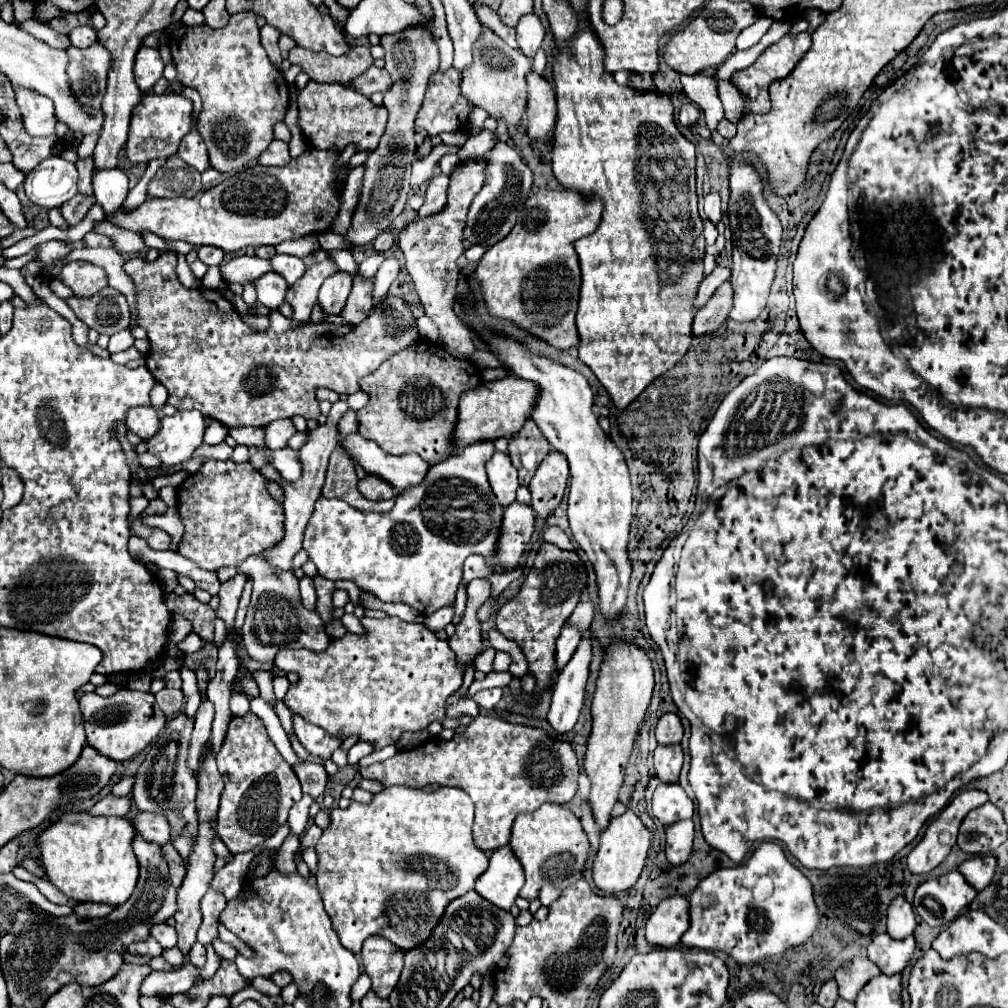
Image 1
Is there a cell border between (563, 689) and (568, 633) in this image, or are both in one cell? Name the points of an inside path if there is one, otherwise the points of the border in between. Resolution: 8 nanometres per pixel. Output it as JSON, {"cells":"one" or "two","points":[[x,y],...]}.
{"cells":"two","points":[[557,671],[562,670],[572,659],[578,644],[581,642],[581,633]]}

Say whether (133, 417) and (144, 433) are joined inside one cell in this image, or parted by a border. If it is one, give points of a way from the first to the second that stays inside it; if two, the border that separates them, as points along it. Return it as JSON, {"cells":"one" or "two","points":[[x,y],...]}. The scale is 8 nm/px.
{"cells":"one","points":[[139,425]]}

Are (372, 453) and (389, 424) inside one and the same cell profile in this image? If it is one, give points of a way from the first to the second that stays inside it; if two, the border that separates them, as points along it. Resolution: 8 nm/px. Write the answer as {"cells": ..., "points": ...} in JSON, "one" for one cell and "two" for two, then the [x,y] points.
{"cells":"two","points":[[358,433],[378,444],[388,454],[401,456],[416,453],[430,465]]}

